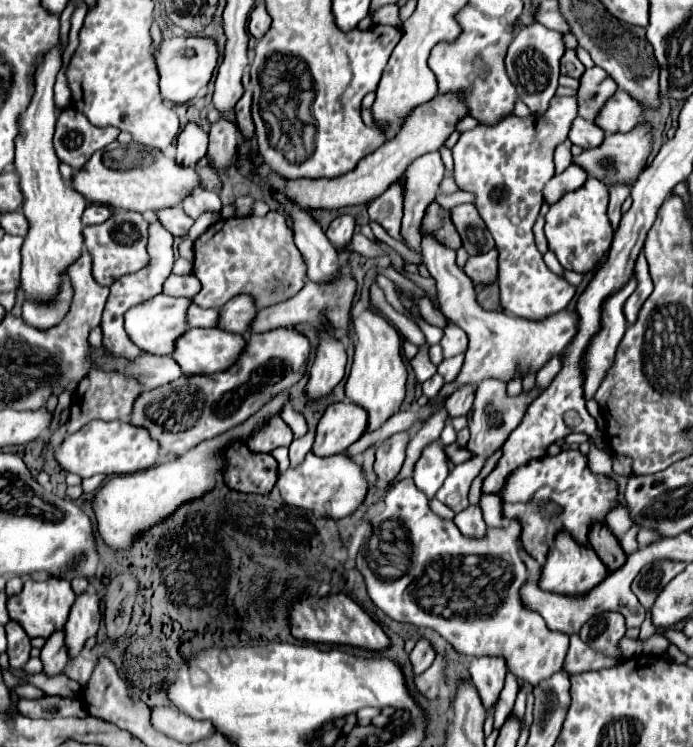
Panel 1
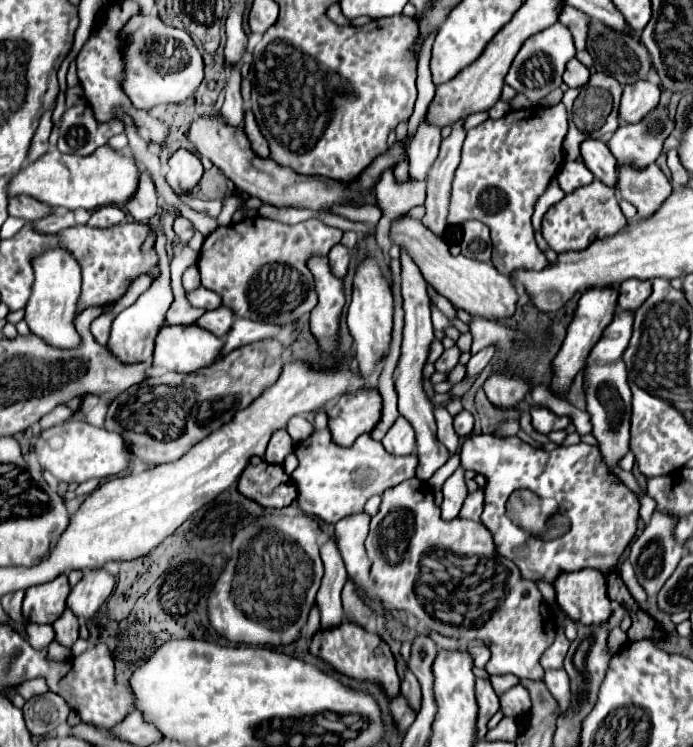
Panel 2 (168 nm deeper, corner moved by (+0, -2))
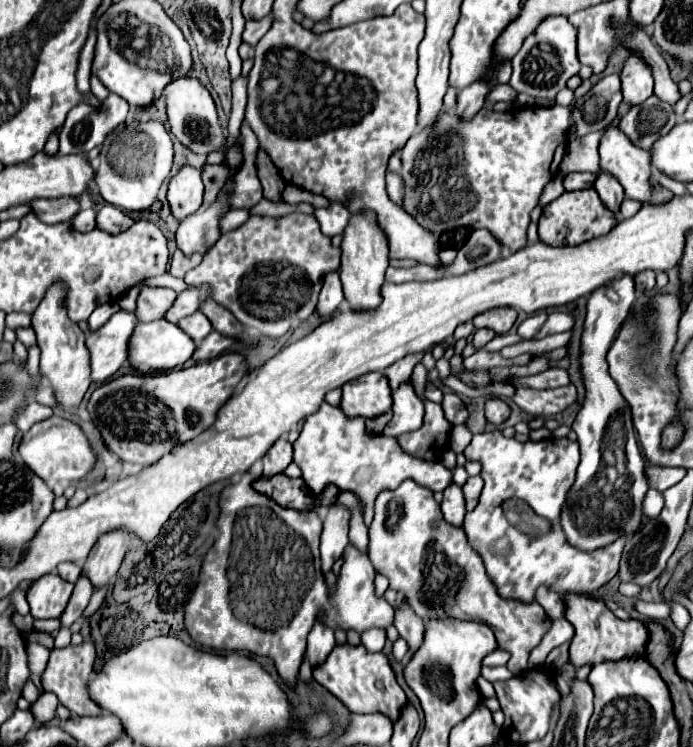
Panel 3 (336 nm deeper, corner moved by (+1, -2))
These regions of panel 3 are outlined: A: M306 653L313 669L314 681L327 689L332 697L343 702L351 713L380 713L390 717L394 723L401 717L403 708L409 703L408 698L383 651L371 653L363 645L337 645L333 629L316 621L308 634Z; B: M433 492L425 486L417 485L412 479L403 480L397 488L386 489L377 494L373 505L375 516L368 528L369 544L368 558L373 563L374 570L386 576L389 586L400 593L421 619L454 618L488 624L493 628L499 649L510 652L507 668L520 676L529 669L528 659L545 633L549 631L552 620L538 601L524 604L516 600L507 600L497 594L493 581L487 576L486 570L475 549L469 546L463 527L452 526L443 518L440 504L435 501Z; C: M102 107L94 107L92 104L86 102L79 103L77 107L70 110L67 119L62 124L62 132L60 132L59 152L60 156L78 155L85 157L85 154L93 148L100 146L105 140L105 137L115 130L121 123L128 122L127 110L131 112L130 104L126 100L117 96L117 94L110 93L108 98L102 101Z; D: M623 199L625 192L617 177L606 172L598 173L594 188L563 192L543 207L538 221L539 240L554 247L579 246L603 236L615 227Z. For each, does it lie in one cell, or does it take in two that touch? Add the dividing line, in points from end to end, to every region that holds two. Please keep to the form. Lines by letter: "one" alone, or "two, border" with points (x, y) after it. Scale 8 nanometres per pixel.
A: two, border (336, 644), (323, 661), (313, 669)
B: one
C: one
D: two, border (594, 188), (600, 200), (616, 216)

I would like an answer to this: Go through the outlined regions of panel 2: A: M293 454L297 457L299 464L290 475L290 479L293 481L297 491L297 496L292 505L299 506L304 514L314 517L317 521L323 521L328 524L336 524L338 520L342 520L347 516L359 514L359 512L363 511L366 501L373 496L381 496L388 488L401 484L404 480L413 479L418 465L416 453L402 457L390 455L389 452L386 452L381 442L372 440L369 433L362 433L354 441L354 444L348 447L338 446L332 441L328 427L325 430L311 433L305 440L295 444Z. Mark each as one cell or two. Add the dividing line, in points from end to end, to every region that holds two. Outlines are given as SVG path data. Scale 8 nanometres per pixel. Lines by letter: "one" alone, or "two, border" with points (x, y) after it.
A: one

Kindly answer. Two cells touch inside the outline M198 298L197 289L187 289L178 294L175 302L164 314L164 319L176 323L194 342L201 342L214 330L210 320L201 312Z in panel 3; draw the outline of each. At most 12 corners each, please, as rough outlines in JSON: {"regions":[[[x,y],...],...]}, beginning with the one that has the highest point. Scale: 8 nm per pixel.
{"regions":[[[187,289],[164,314],[177,323],[199,309],[199,292]],[[200,308],[176,324],[194,342],[214,330]]]}

